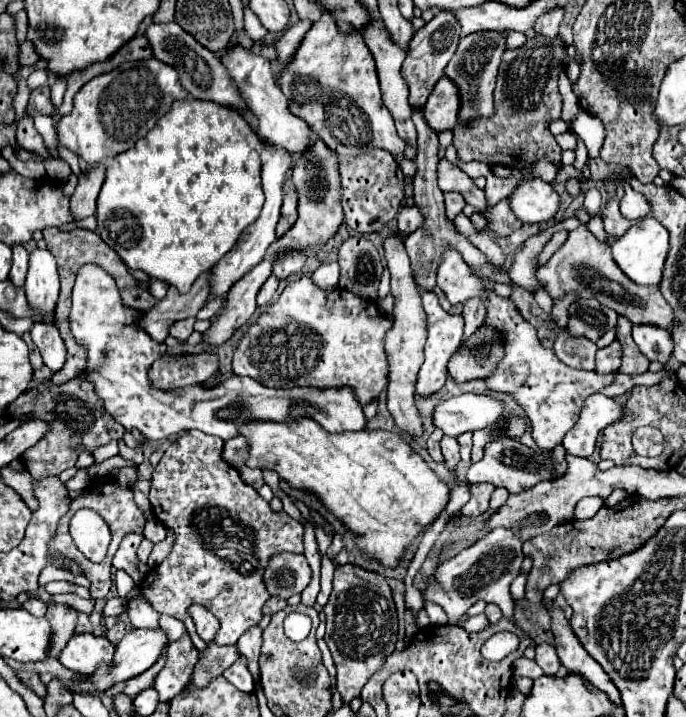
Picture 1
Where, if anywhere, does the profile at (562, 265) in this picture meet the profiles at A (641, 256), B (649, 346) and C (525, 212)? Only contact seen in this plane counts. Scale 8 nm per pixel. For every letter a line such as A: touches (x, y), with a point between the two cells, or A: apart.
A: touches (624, 273)
B: touches (651, 324)
C: apart

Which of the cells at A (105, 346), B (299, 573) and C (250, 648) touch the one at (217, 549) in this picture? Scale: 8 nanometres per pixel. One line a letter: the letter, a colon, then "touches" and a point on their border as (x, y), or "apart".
A: touches (205, 433)
B: touches (266, 565)
C: touches (244, 631)

